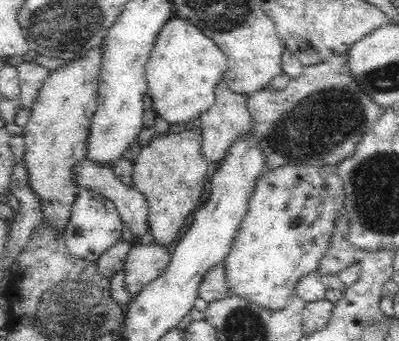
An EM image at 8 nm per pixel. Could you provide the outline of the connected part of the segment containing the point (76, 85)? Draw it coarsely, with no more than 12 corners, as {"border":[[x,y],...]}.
{"border":[[103,45],[52,70],[20,152],[64,229],[86,155]]}

